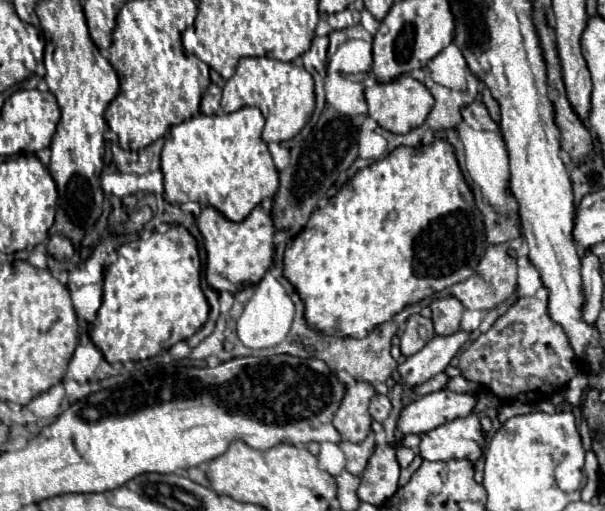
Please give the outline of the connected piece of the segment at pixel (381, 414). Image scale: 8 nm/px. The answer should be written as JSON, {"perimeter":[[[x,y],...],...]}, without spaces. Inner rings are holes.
{"perimeter":[[[374,395],[372,401],[370,401],[370,415],[376,419],[376,421],[384,421],[392,411],[392,403],[386,395]]]}

